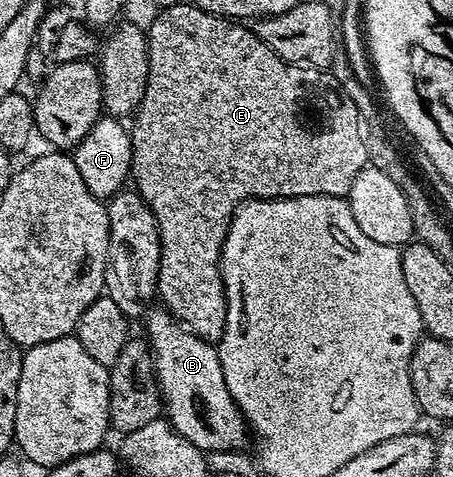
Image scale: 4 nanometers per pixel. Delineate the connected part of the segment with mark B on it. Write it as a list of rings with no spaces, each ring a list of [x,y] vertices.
[[[168,310],[160,311],[148,313],[150,316],[145,324],[144,335],[151,349],[151,368],[155,373],[163,412],[169,425],[206,454],[229,452],[232,448],[243,447],[247,421],[231,398],[231,390],[227,390],[216,347],[190,332]]]

